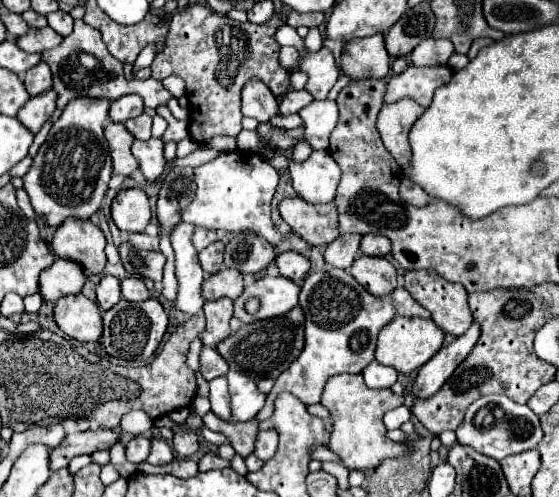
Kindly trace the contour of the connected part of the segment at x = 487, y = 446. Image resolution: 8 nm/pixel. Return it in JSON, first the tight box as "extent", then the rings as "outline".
{"extent":[455,394,543,460],"outline":[[[487,394],[487,396],[481,396],[477,402],[473,402],[461,426],[455,430],[455,434],[459,444],[471,446],[477,452],[495,460],[537,448],[543,436],[539,426],[539,416],[529,406],[517,404],[503,394]]]}

